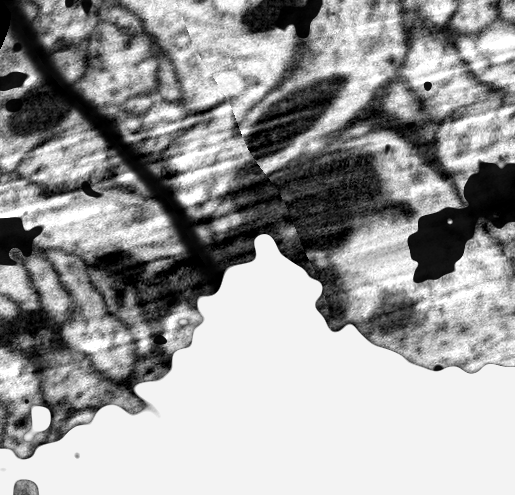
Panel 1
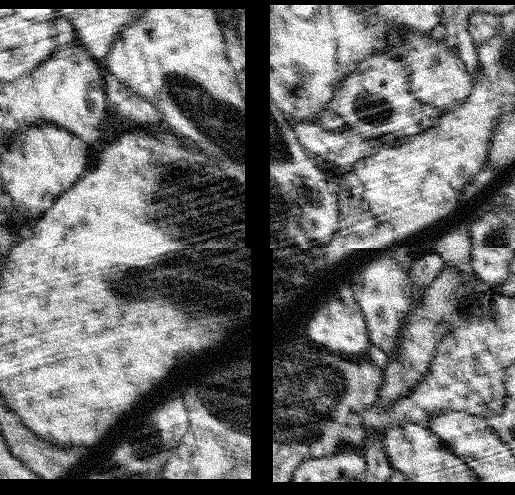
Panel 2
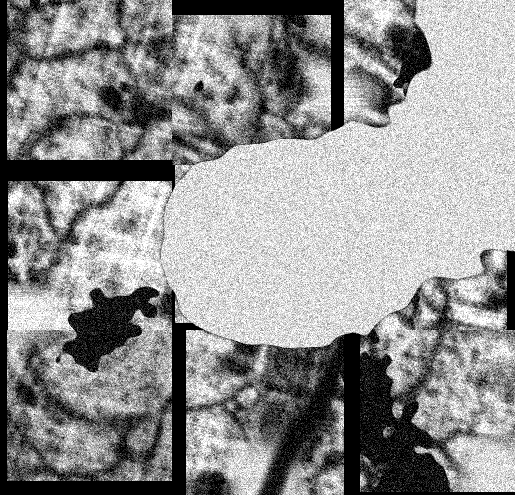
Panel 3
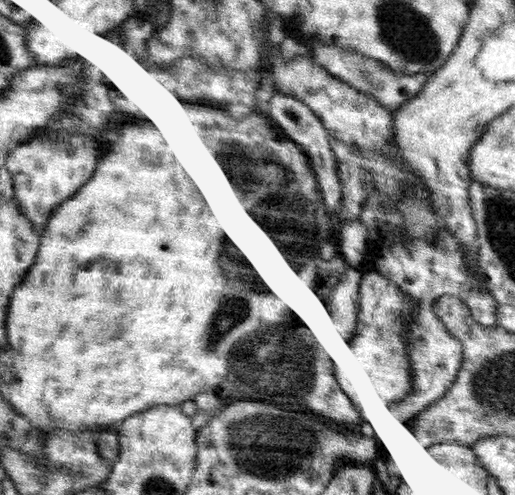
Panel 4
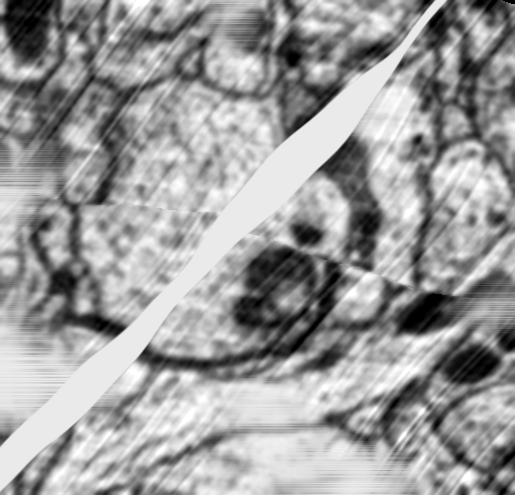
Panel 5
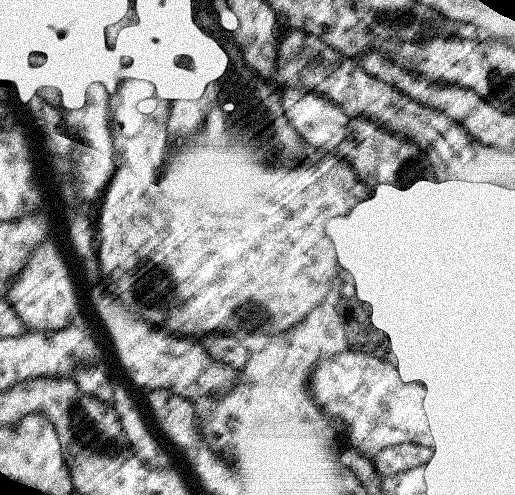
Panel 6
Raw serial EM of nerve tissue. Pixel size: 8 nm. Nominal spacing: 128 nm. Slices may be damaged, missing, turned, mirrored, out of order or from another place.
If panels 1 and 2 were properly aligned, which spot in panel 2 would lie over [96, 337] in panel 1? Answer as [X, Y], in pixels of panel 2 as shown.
[426, 324]

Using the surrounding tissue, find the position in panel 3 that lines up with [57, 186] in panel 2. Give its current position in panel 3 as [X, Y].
[80, 185]

